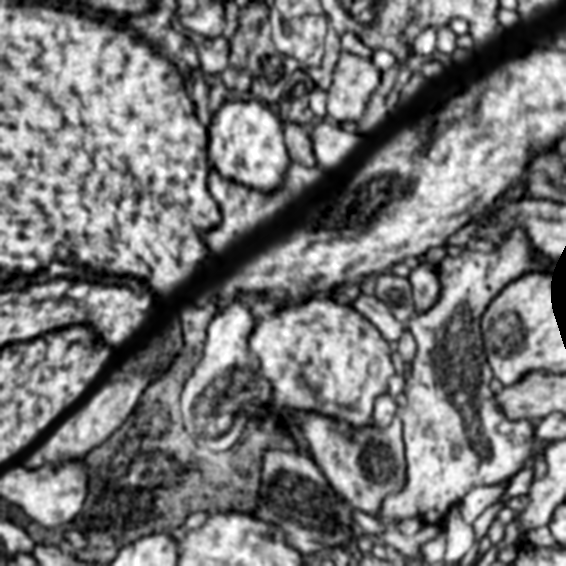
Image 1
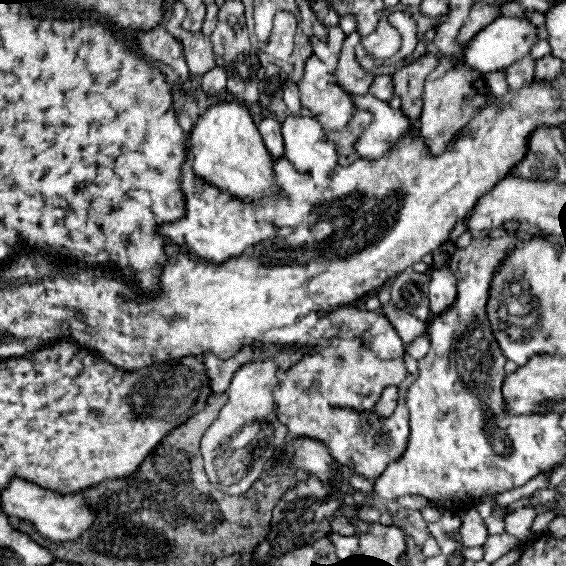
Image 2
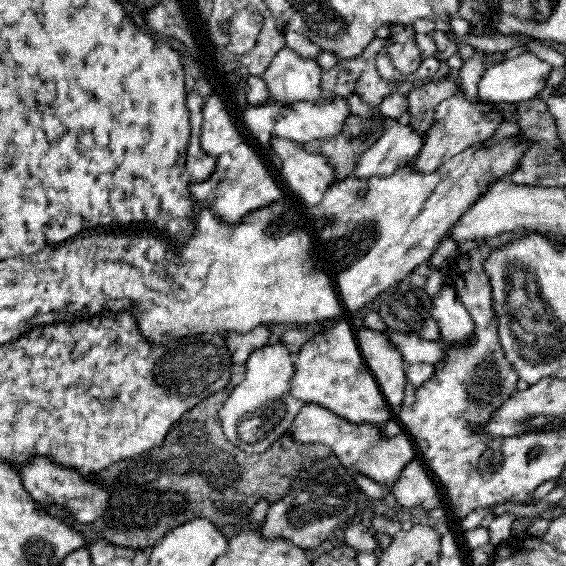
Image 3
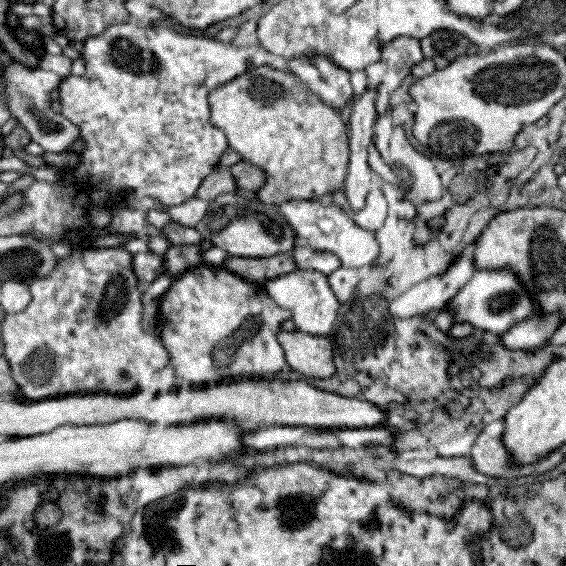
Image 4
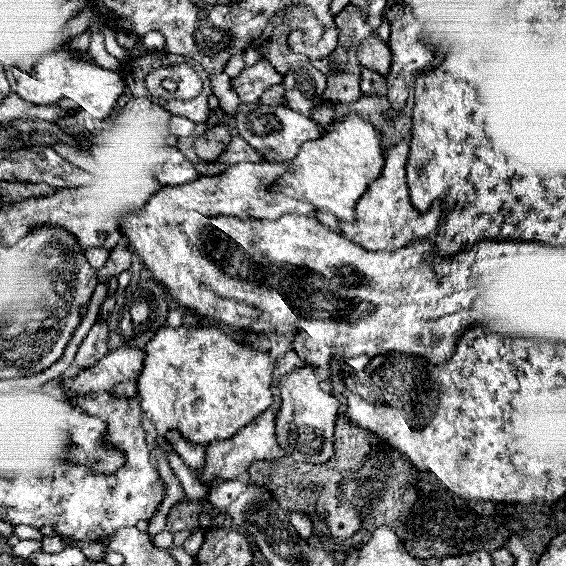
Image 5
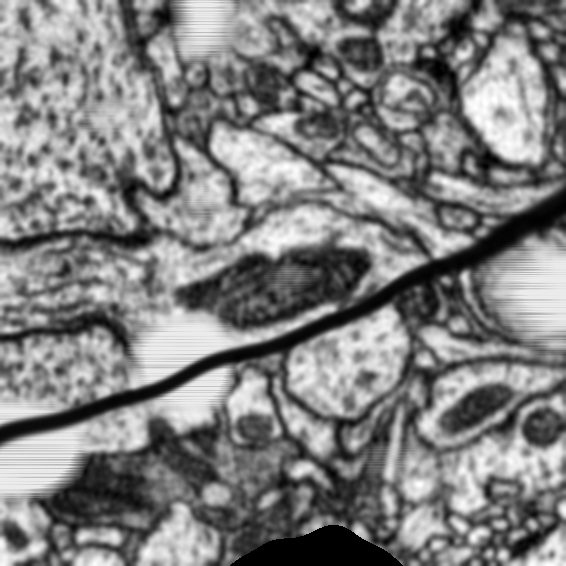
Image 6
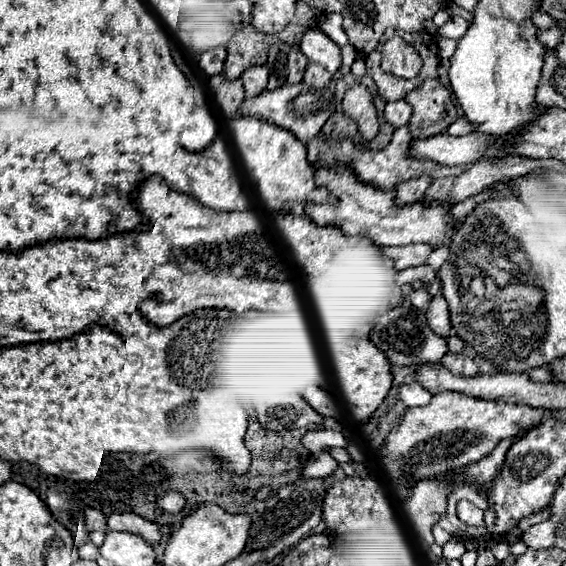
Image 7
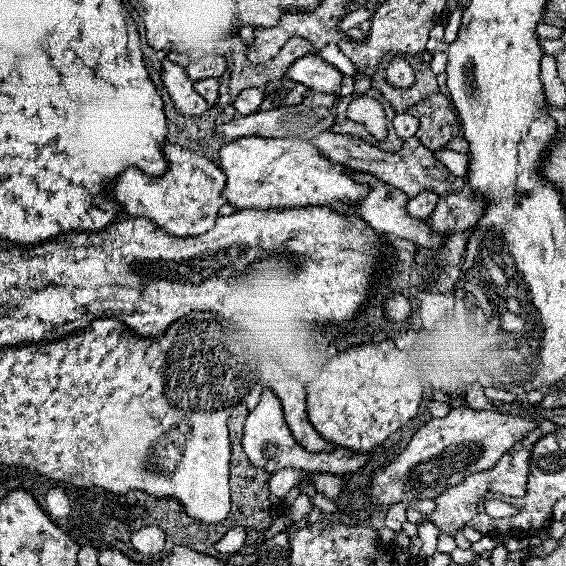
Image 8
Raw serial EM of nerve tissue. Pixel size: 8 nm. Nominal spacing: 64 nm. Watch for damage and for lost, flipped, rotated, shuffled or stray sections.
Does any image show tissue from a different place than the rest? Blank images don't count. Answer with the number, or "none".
4

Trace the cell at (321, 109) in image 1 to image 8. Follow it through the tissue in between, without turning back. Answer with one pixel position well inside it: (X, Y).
(315, 99)

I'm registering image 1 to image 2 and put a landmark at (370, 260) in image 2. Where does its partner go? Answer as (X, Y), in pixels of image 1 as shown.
(344, 254)

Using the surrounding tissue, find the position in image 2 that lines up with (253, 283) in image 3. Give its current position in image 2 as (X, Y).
(239, 311)

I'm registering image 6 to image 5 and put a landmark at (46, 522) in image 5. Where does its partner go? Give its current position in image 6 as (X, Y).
(501, 497)

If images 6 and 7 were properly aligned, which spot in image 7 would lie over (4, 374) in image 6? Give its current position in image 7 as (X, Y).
(0, 378)

